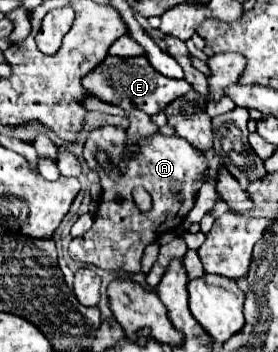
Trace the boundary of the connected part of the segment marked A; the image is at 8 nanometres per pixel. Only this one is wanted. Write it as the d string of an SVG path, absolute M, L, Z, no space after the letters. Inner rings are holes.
M102 127L88 135L88 141L84 145L86 163L98 167L96 153L104 151L110 163L116 165L124 175L118 183L106 179L104 175L102 197L94 213L94 225L82 237L72 239L68 253L78 263L96 265L104 271L120 271L132 275L140 271L140 259L146 245L154 243L166 231L176 231L182 225L184 217L192 211L194 201L198 197L198 189L208 171L208 159L204 157L202 151L196 151L186 139L176 135L166 137L154 133L148 139L142 139L140 155L130 159L120 157L124 145L126 145L126 131L118 127ZM136 185L142 185L152 195L152 209L148 213L140 213L132 201L132 189ZM112 207L116 207L120 217L112 217Z

